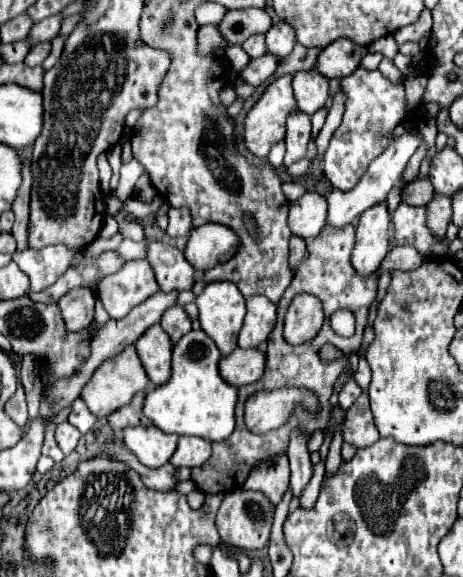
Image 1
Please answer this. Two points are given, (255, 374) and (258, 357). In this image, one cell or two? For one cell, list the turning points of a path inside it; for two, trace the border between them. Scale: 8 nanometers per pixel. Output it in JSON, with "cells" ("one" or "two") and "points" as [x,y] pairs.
{"cells":"one","points":[[255,366]]}

